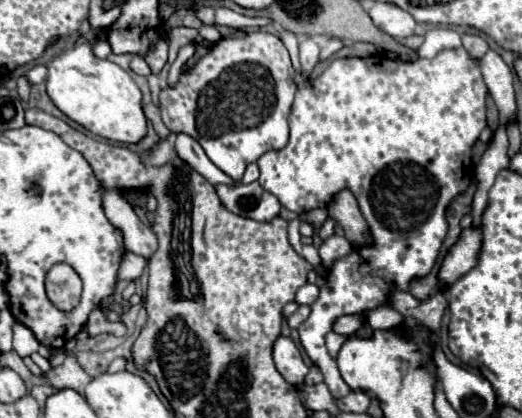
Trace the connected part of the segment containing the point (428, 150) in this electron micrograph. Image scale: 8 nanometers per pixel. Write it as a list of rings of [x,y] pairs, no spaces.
[[[463,46],[461,48],[453,48],[453,50],[443,50],[439,52],[435,58],[431,60],[425,60],[425,58],[419,58],[415,62],[399,62],[399,60],[391,60],[391,58],[385,58],[385,56],[367,56],[367,58],[337,58],[334,60],[320,60],[317,63],[317,67],[326,67],[325,72],[311,80],[309,84],[301,86],[295,94],[295,102],[293,102],[293,108],[291,108],[291,116],[289,116],[289,142],[285,148],[281,150],[269,150],[265,152],[259,160],[257,160],[257,166],[261,168],[261,176],[259,176],[259,184],[263,190],[271,192],[273,196],[277,196],[277,200],[281,202],[281,206],[285,206],[287,210],[295,212],[295,214],[303,214],[303,212],[311,212],[315,208],[326,208],[332,198],[340,190],[351,190],[353,196],[357,198],[359,202],[359,208],[371,228],[371,234],[373,234],[373,246],[371,248],[363,248],[363,250],[353,250],[347,258],[335,262],[335,266],[329,270],[327,274],[327,284],[321,288],[319,292],[319,298],[311,304],[311,314],[309,318],[297,328],[299,330],[299,338],[301,338],[301,346],[305,348],[307,356],[321,368],[323,376],[325,376],[325,384],[329,386],[329,392],[331,396],[337,400],[337,398],[343,398],[349,394],[349,386],[343,382],[339,370],[337,370],[337,364],[335,360],[329,356],[327,348],[325,348],[325,334],[331,330],[331,324],[337,316],[341,314],[365,314],[367,310],[379,306],[385,302],[387,294],[393,290],[393,288],[401,288],[401,290],[407,290],[407,282],[411,278],[419,278],[419,276],[425,276],[429,274],[429,270],[433,268],[435,260],[437,260],[437,254],[439,254],[439,248],[441,248],[441,242],[447,234],[447,220],[445,220],[445,210],[449,206],[449,202],[459,196],[461,192],[467,190],[467,186],[471,184],[473,180],[473,162],[471,162],[471,148],[473,144],[477,142],[481,130],[487,126],[485,122],[485,110],[487,110],[487,104],[485,104],[485,98],[487,98],[487,84],[483,80],[483,74],[481,74],[481,68],[479,68],[479,60],[473,58]]]

